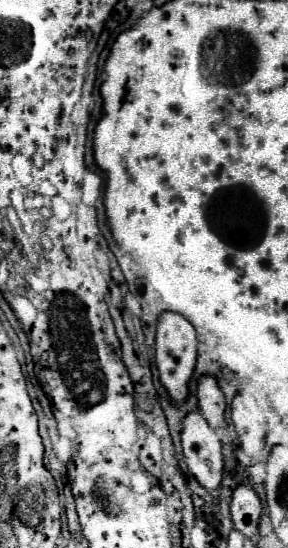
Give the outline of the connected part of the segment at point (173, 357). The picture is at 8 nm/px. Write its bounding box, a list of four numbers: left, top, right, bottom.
[156,311,196,403]

